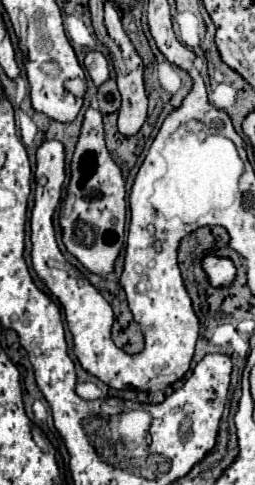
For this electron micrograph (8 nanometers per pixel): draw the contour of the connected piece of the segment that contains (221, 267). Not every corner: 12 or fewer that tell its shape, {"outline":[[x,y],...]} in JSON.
{"outline":[[208,249],[202,259],[206,279],[226,289],[236,279],[230,257]]}

